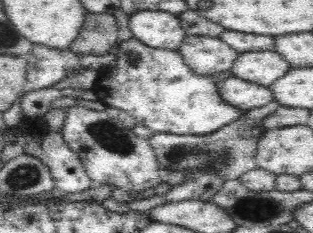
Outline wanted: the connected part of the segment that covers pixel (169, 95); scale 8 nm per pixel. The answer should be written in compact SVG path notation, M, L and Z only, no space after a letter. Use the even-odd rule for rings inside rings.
M133 37L115 47L114 63L106 65L106 75L91 90L106 106L127 112L137 125L145 125L153 133L206 135L244 115L219 96L211 76L194 74L178 50L154 49ZM128 53L136 55L138 61L130 61Z

